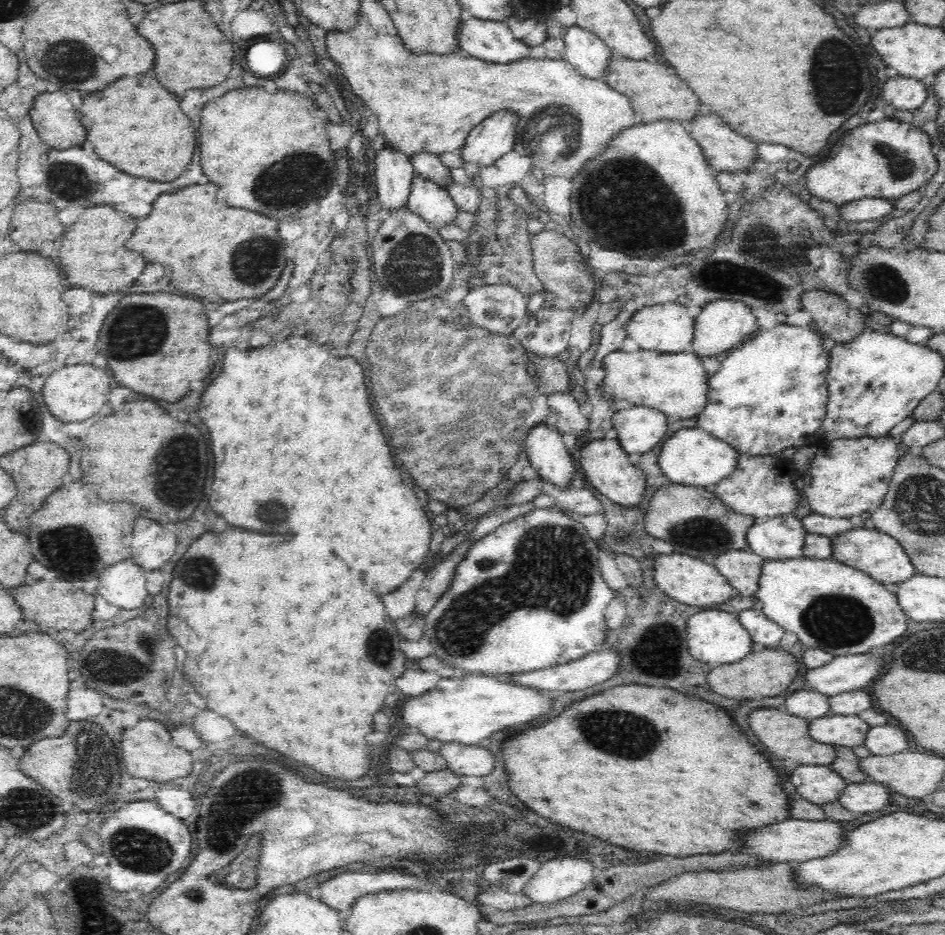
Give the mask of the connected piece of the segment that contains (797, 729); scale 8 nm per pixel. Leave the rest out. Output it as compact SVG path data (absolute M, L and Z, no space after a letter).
M764 708L754 710L748 718L754 734L760 738L760 742L766 746L766 750L779 760L786 763L797 763L798 765L830 766L836 760L836 747L834 744L824 744L814 740L810 736L810 721L798 718L781 708Z

